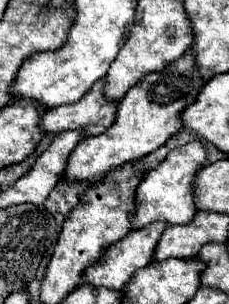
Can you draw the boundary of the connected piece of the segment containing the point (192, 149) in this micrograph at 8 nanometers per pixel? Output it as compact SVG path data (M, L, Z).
M190 141L174 151L168 153L168 157L146 173L142 183L136 191L136 213L132 215L132 225L144 227L156 221L166 221L170 225L184 225L192 221L196 215L196 203L194 203L194 177L198 169L202 169L206 161L206 149L202 141Z

